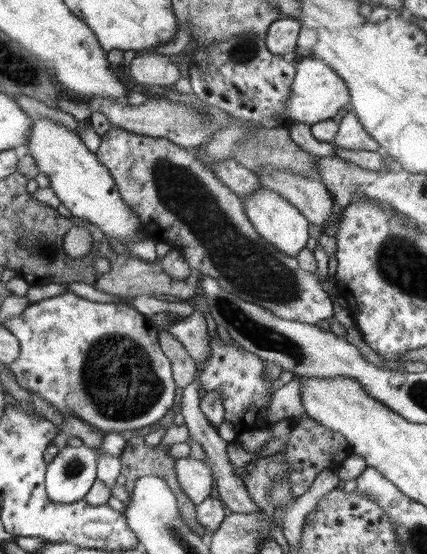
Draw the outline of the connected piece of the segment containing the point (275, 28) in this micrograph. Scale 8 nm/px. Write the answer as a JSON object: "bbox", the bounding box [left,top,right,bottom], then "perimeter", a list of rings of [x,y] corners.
{"bbox":[265,17,301,55],"perimeter":[[[280,17],[268,27],[266,31],[265,44],[270,52],[282,55],[290,52],[299,52],[296,45],[298,39],[298,32],[301,24],[298,20]]]}

